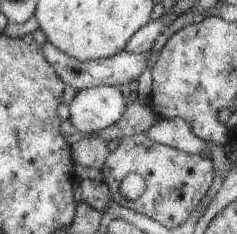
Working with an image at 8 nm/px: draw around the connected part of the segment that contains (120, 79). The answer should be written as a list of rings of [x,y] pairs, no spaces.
[[[47,41],[42,44],[42,51],[45,53],[45,57],[49,60],[49,63],[55,67],[55,71],[58,72],[59,77],[61,77],[64,82],[67,82],[67,85],[71,85],[71,87],[74,87],[77,91],[102,85],[117,87],[137,81],[139,77],[141,77],[141,74],[147,69],[150,58],[150,53],[148,52],[132,54],[131,52],[123,50],[108,58],[83,62],[68,56],[65,52],[61,51],[61,49],[56,48],[52,43]]]

